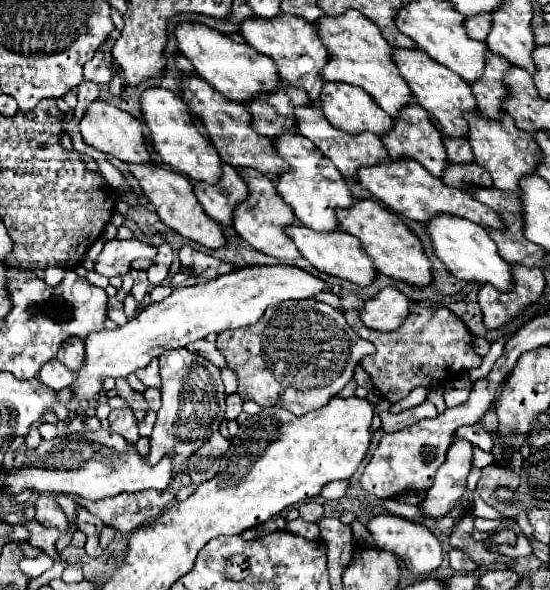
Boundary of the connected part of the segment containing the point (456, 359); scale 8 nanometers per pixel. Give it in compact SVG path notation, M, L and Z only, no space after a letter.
M412 304L408 318L394 332L376 332L366 328L356 310L348 310L344 316L356 334L376 344L376 354L366 356L360 364L370 374L376 392L392 404L406 398L416 386L432 388L452 382L456 376L482 364L482 358L472 348L474 338L466 324L444 306Z

